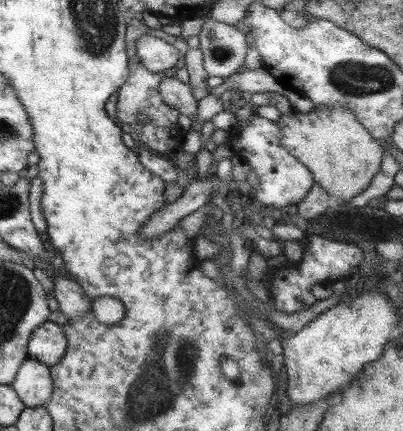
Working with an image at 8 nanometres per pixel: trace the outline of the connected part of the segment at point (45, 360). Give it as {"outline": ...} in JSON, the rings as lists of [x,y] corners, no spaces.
{"outline":[[[52,321],[42,322],[29,334],[26,353],[29,358],[50,367],[59,362],[66,344],[67,341],[59,325]]]}

